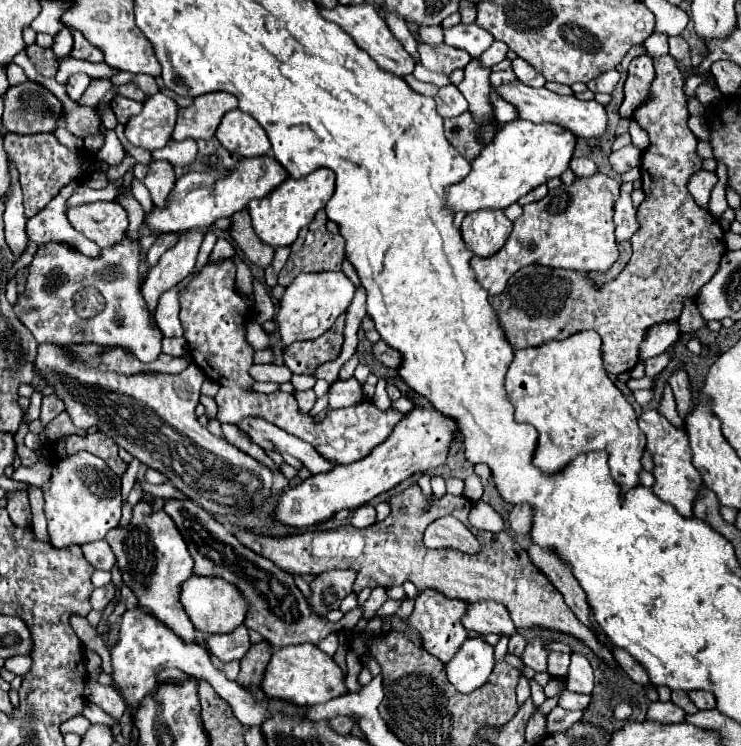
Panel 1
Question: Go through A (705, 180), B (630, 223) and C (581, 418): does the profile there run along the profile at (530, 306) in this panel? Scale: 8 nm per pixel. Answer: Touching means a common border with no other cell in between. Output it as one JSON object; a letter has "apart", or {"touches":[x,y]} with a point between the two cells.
{"A":{"touches":[691,192]},"B":{"touches":[638,222]},"C":{"touches":[568,337]}}

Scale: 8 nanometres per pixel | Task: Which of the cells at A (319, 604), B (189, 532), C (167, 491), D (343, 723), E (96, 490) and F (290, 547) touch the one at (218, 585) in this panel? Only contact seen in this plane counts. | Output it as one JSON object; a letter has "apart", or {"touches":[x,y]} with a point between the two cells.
{"A":"apart","B":{"touches":[233,585]},"C":"apart","D":"apart","E":"apart","F":"apart"}

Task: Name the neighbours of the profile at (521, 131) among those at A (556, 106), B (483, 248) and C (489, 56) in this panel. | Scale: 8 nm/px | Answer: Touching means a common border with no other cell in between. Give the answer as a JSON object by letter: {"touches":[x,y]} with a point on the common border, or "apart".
{"A":{"touches":[550,122]},"B":{"touches":[484,208]},"C":"apart"}

